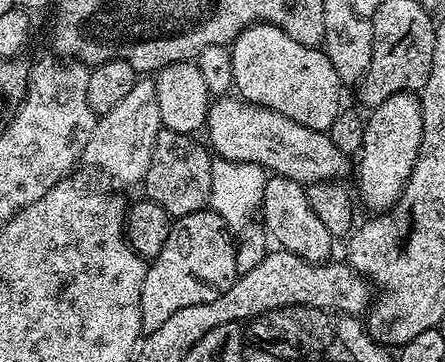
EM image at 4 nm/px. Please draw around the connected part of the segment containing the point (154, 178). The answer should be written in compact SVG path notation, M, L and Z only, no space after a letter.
M163 129L156 137L156 145L152 149L152 161L148 165L148 173L144 180L145 198L151 199L156 205L160 205L172 217L196 213L207 210L210 194L212 193L212 165L214 159L205 142L197 143L199 140L193 135L176 133Z

